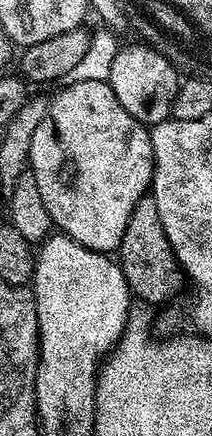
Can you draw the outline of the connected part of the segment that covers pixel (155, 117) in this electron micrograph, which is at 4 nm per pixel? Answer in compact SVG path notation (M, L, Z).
M123 45L118 48L115 58L112 59L109 82L125 113L129 113L144 127L150 129L161 121L172 118L171 110L179 92L181 75L161 53L146 45L138 46Z

